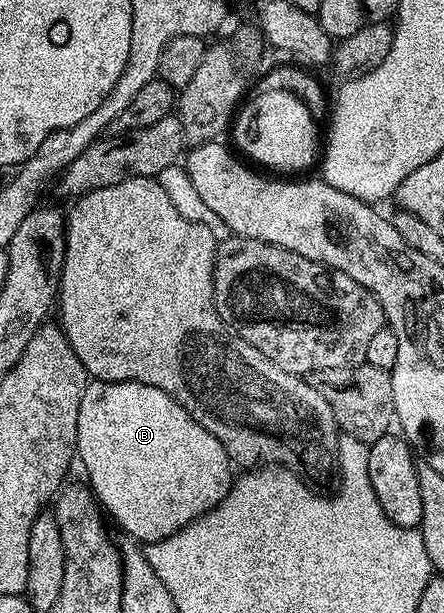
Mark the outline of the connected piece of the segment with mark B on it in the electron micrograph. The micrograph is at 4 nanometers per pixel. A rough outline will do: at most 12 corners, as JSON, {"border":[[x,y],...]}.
{"border":[[88,381],[78,461],[140,544],[212,510],[233,466],[177,400]]}

